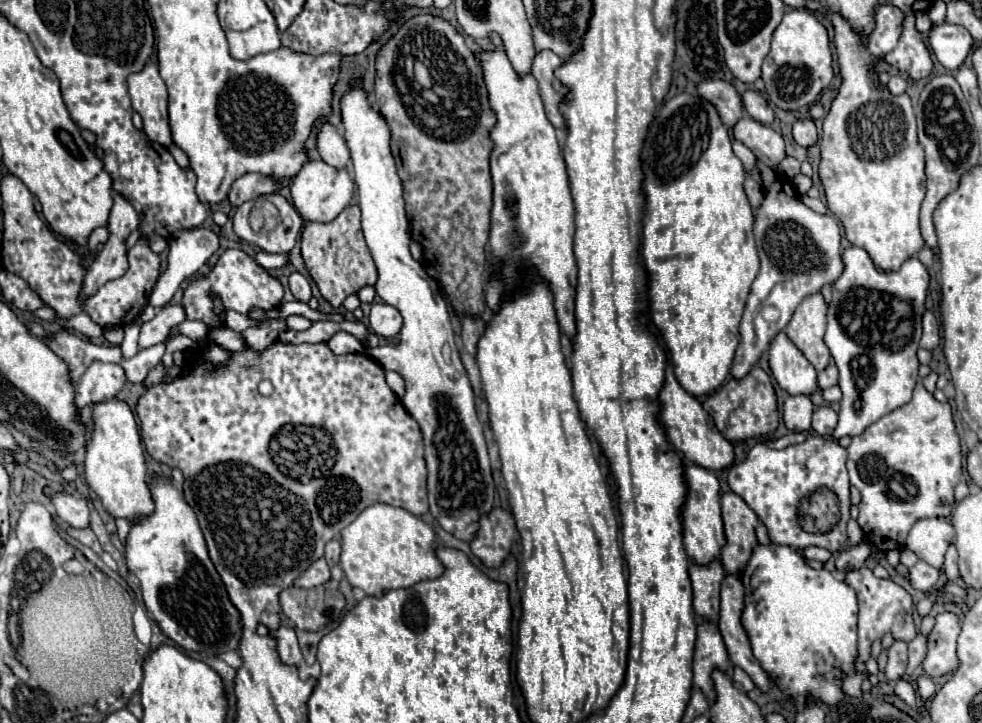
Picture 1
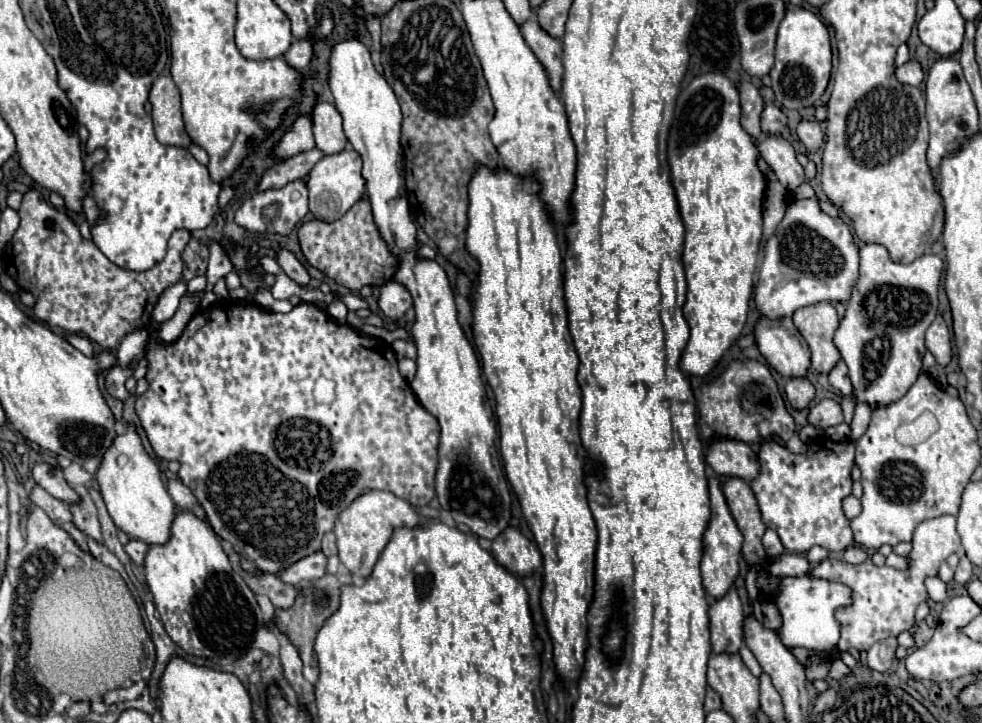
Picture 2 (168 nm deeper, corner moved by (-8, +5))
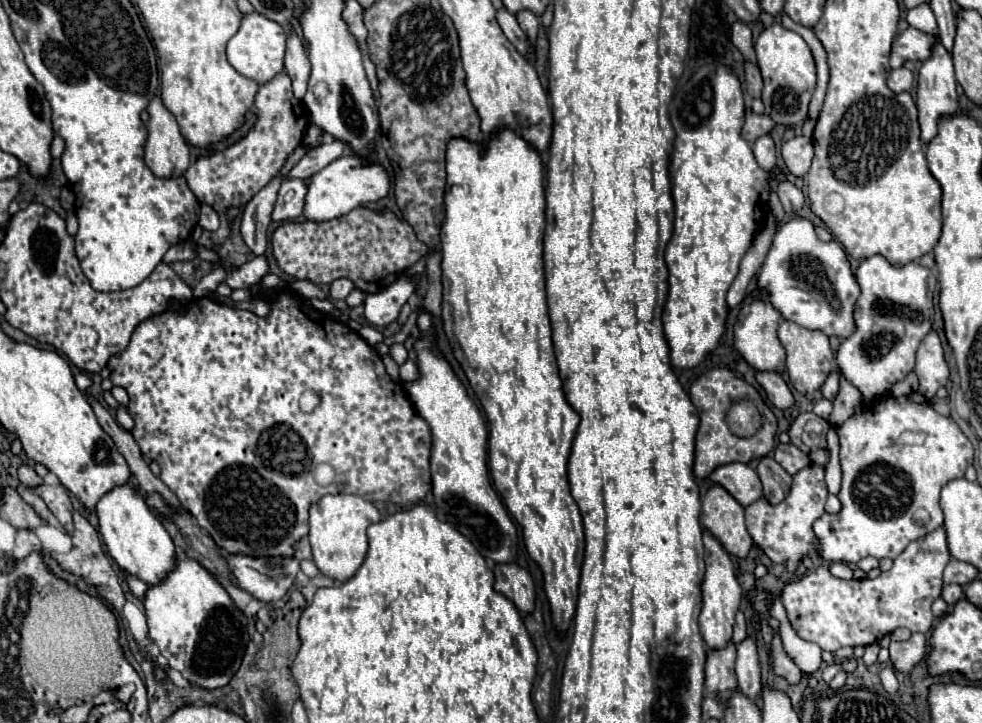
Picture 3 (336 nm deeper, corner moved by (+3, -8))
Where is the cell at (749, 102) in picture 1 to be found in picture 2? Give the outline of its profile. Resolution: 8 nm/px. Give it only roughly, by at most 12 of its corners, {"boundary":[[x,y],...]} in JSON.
{"boundary":[[774,104],[762,112],[762,132],[766,136],[780,134],[786,116]]}

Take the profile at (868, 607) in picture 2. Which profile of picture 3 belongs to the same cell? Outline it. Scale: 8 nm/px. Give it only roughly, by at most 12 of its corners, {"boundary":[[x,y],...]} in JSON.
{"boundary":[[945,529],[877,579],[827,567],[785,585],[797,635],[823,651],[897,627],[927,633],[951,555]]}

